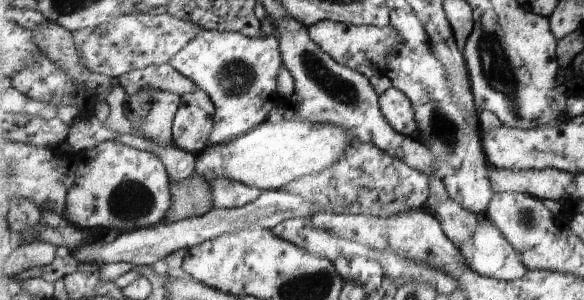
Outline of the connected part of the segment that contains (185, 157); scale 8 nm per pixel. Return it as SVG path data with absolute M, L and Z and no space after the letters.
M143 137L132 138L131 145L133 146L133 144L137 148L147 148L147 150L157 154L164 162L173 182L189 179L189 176L198 170L198 156L176 145L163 146L163 144L157 144L155 140L148 140Z

